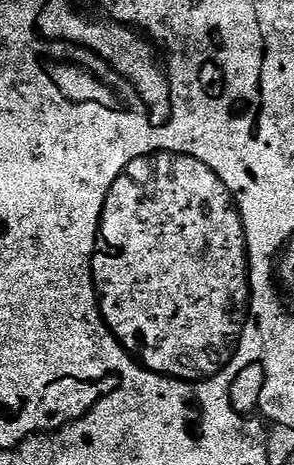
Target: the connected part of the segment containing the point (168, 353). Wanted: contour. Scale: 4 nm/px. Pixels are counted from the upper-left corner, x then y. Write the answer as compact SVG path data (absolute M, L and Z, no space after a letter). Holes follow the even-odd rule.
M151 153L148 157L134 159L110 187L100 216L100 235L96 243L96 254L92 256L92 282L96 284L100 313L104 317L104 322L108 324L108 330L120 340L121 345L129 353L139 358L145 368L154 370L155 373L163 373L166 377L178 377L181 381L194 382L210 378L215 373L221 373L234 356L238 338L241 333L245 332L246 322L250 317L248 257L242 257L242 259L232 257L238 251L238 243L244 242L244 239L236 237L238 235L236 221L239 217L234 217L234 215L240 215L240 213L236 210L235 201L232 200L232 192L224 186L222 179L218 179L216 172L210 167L206 167L206 163L193 157L187 157L185 153ZM224 255L228 259L228 267L226 267L228 271L222 273L224 267L212 267L212 269L208 267L206 261L212 259L212 263L218 263L218 259L222 261Z

